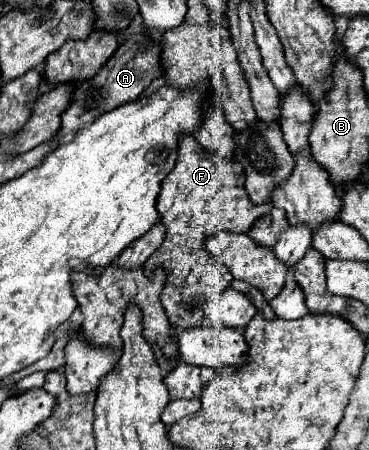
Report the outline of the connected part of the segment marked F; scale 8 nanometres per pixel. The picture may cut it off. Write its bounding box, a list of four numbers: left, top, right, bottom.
[144,136,274,328]

